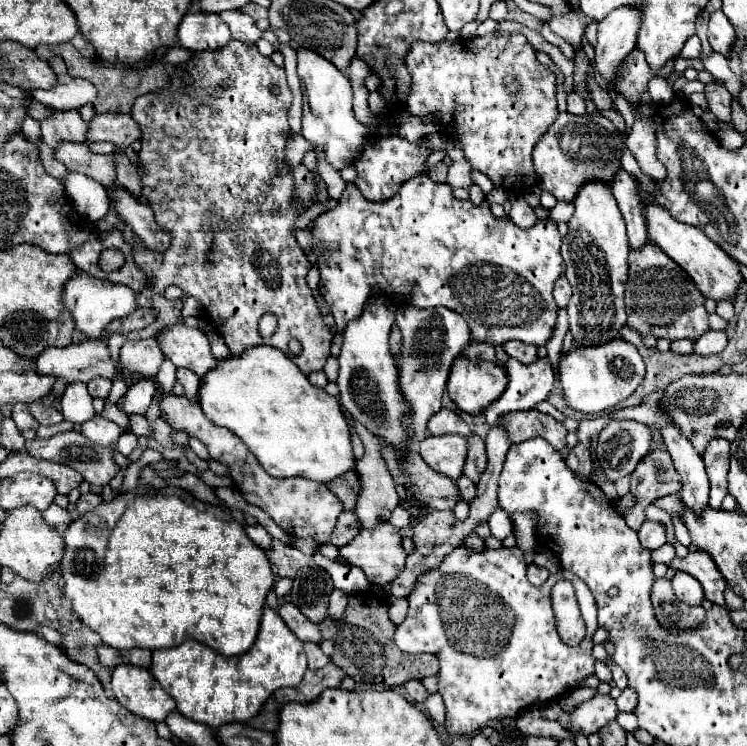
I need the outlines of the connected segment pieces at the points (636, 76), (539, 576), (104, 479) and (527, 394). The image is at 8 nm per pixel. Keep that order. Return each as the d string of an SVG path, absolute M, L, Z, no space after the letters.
M635 47L631 51L631 59L623 61L623 67L615 77L615 87L633 107L639 107L641 105L641 93L647 91L649 79L657 77L657 75L661 75L663 79L669 79L673 73L675 73L673 60L669 60L661 71L651 71L651 67L647 67L645 55Z
M529 563L529 565L527 565L527 577L529 577L531 583L539 585L539 583L545 583L545 581L547 581L549 571L547 571L545 567L537 565L537 563Z
M77 431L57 433L51 439L35 437L33 441L25 443L25 451L29 455L33 455L33 457L39 457L39 459L55 459L57 463L67 463L71 469L79 471L85 481L89 481L91 485L97 485L97 487L109 485L109 481L119 473L119 465L113 459L113 449L103 447L99 443L93 443L87 437L83 437L81 433L77 433Z
M541 357L529 365L523 365L517 359L509 359L505 367L509 375L509 385L505 393L483 413L489 425L495 425L497 419L507 411L535 409L537 403L549 397L555 383L551 363Z

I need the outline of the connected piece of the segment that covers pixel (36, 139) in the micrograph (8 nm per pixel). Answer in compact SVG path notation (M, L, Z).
M25 117L25 121L23 121L23 135L29 135L31 137L31 143L33 145L39 145L41 143L39 121L35 121L33 117Z

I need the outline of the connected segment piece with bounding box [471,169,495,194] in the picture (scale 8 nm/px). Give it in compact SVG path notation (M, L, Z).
M474 170L471 172L473 182L477 184L485 194L490 193L495 186L491 183L490 179L483 173Z

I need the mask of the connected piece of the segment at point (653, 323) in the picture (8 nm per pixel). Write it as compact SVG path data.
M647 243L643 249L629 253L629 281L627 281L625 301L627 301L627 315L629 315L627 325L631 329L639 331L641 335L651 333L657 339L667 337L671 341L675 341L675 339L693 339L695 341L695 339L699 339L699 335L703 335L709 329L709 315L705 311L703 295L699 295L691 277L687 277L685 271L653 243Z

